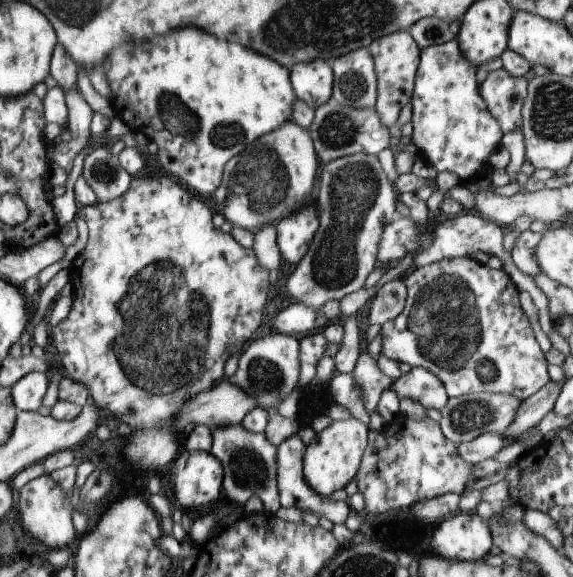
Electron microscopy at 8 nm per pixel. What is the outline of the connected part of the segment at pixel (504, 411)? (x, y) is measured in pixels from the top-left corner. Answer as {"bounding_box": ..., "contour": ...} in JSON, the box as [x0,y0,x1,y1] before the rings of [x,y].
{"bounding_box":[440,392,522,445],"contour":[[[480,392],[449,397],[448,404],[441,410],[440,428],[444,436],[456,445],[474,440],[477,436],[487,432],[497,432],[502,435],[514,422],[520,404],[522,400],[506,393]]]}

